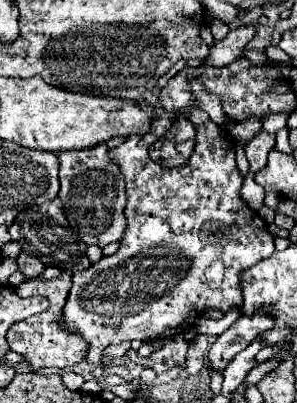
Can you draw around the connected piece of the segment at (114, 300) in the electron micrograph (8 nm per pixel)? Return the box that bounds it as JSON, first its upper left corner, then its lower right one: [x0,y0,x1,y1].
[63,108,275,362]

